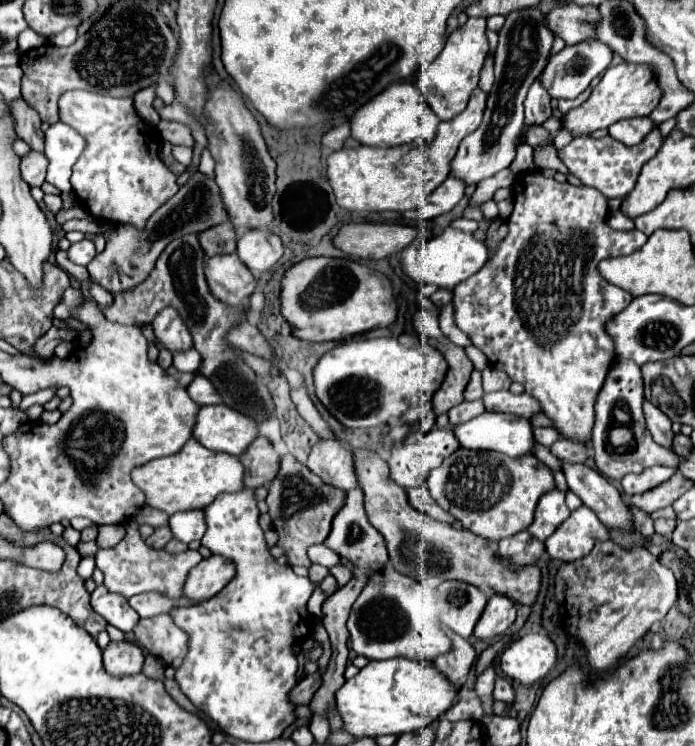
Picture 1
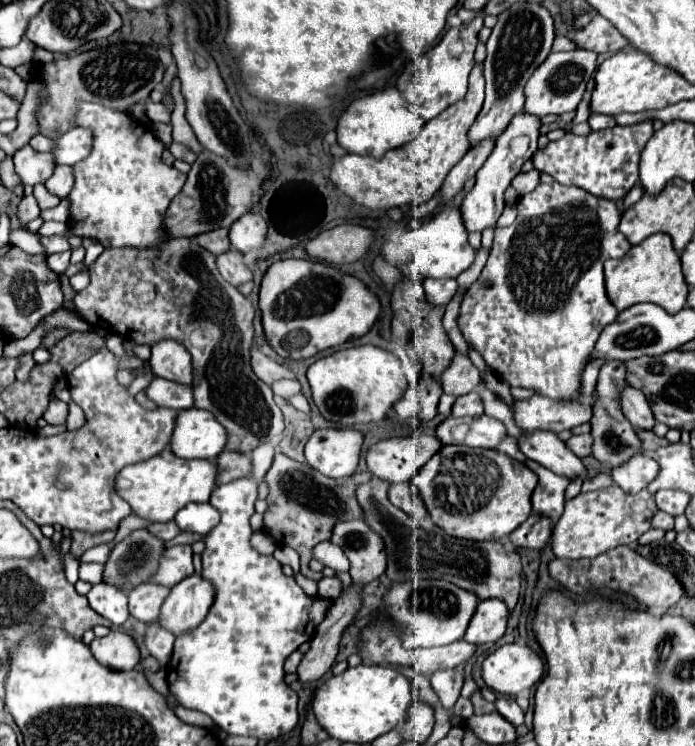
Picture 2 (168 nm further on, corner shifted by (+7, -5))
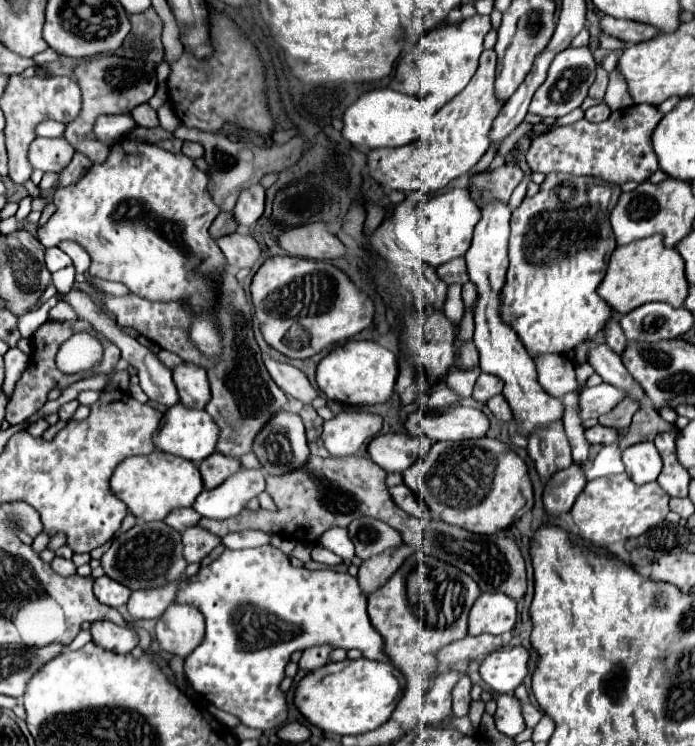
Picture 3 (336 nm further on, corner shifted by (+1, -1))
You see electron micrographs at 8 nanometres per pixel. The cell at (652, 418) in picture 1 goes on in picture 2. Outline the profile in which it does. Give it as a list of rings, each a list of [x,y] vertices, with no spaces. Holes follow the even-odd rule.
[[[625,385],[625,391],[621,391],[621,411],[625,411],[625,417],[637,429],[651,429],[655,425],[655,419],[645,395],[641,395],[641,391],[629,385]]]

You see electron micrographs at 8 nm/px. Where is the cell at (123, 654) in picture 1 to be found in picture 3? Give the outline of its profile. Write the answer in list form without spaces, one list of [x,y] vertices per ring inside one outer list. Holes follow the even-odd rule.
[[[95,621],[91,627],[93,641],[113,653],[127,655],[139,645],[139,635],[129,627],[119,627],[111,621]]]

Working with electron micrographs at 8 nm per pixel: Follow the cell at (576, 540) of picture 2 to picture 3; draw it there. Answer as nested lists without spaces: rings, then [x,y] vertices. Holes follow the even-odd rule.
[[[627,473],[589,481],[571,509],[571,517],[579,529],[579,537],[585,543],[593,543],[599,547],[609,547],[615,541],[639,537],[643,535],[643,531],[663,521],[667,513],[669,513],[667,493],[661,491],[661,487],[655,481],[639,487],[627,477]]]

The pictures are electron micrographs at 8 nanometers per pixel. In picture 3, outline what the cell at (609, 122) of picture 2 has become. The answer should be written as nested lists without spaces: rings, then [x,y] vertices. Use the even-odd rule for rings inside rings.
[[[599,103],[599,105],[589,107],[589,109],[585,111],[585,119],[591,121],[591,123],[601,123],[601,121],[609,119],[609,115],[611,115],[611,109],[609,109],[605,103]]]

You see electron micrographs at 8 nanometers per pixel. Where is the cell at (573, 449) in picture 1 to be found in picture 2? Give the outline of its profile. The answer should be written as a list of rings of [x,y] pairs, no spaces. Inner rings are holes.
[[[573,435],[573,437],[567,441],[567,447],[569,447],[577,457],[587,457],[587,455],[591,455],[593,435]]]

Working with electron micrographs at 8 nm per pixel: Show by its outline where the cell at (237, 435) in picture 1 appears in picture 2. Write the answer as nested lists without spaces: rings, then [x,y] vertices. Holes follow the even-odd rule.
[[[183,409],[175,419],[175,429],[169,439],[169,449],[183,459],[215,461],[223,451],[227,433],[209,411]]]

